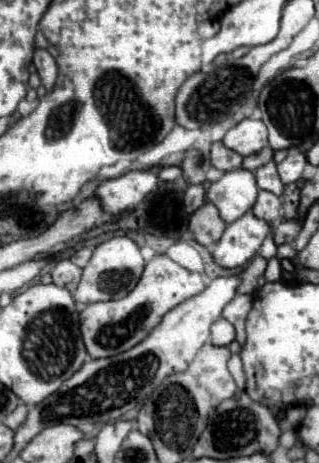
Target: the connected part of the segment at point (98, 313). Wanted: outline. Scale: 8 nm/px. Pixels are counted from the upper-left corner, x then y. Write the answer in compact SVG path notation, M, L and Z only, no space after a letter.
M165 254L155 256L151 262L145 264L139 284L123 300L87 304L85 310L79 314L79 322L81 322L79 330L87 354L91 358L109 358L127 352L129 348L139 344L171 308L175 308L183 300L203 290L205 290L205 280L201 274L181 268Z

